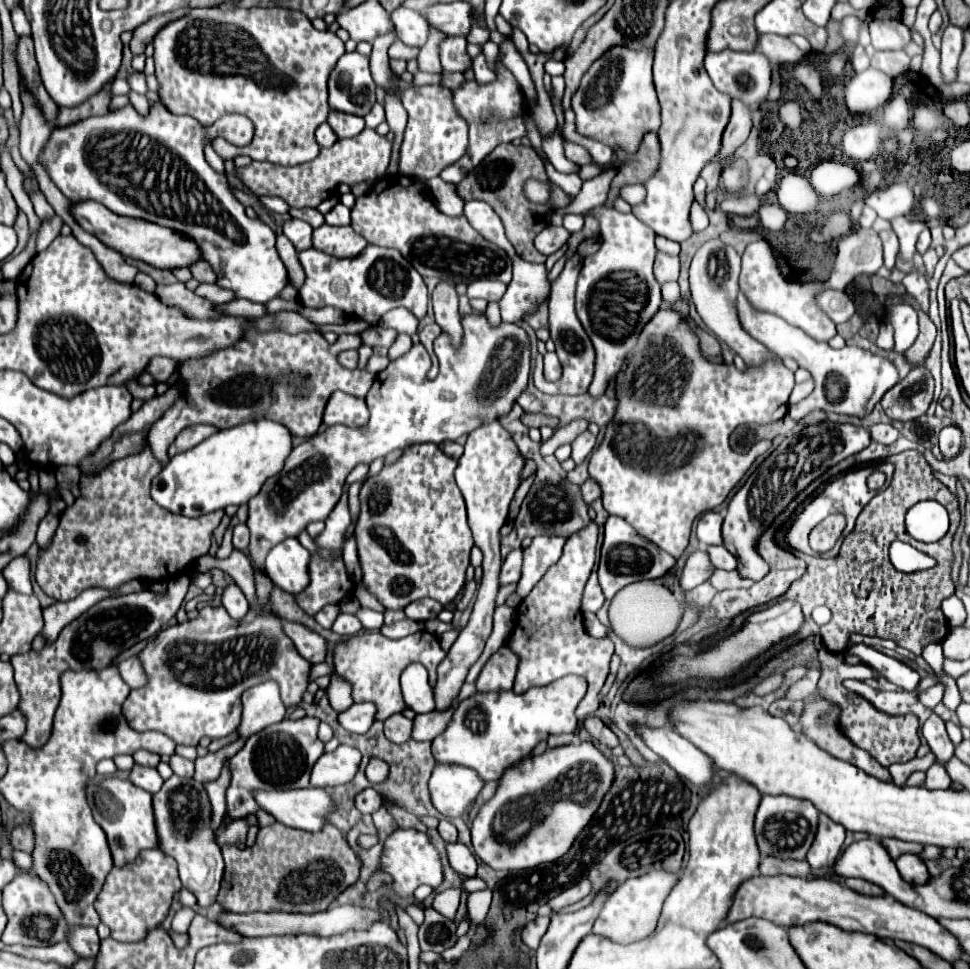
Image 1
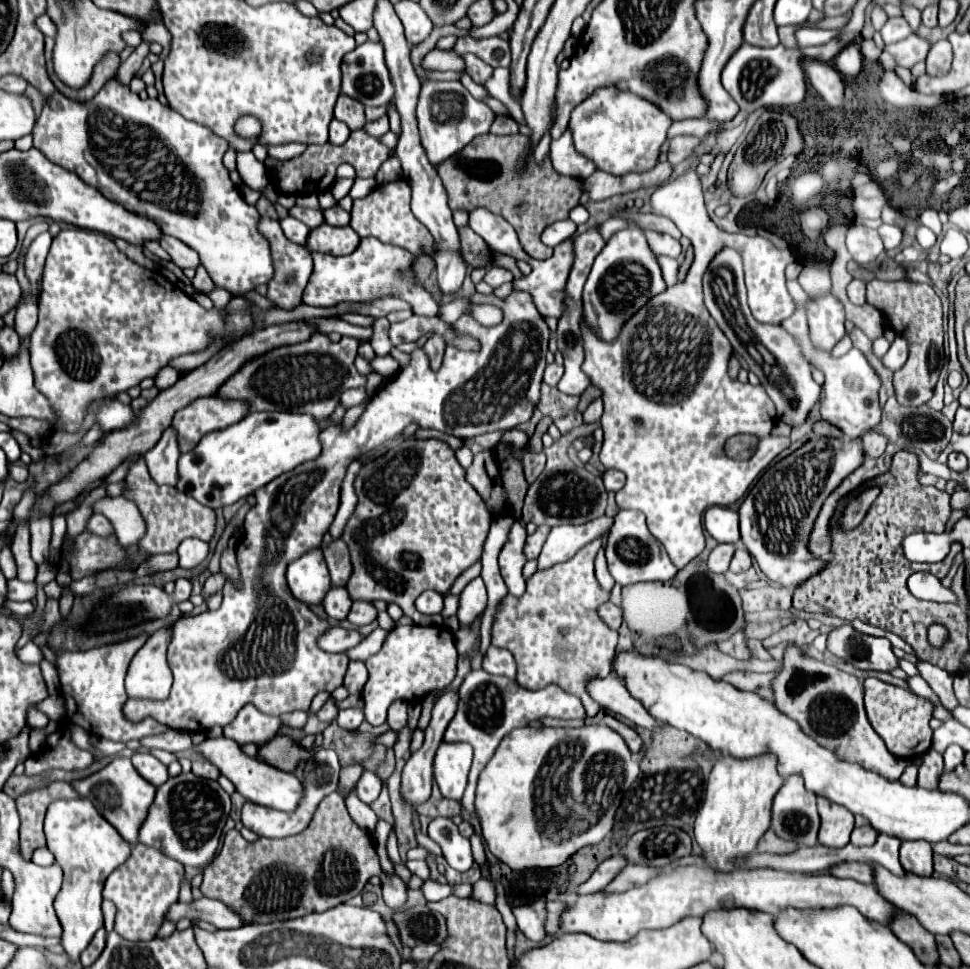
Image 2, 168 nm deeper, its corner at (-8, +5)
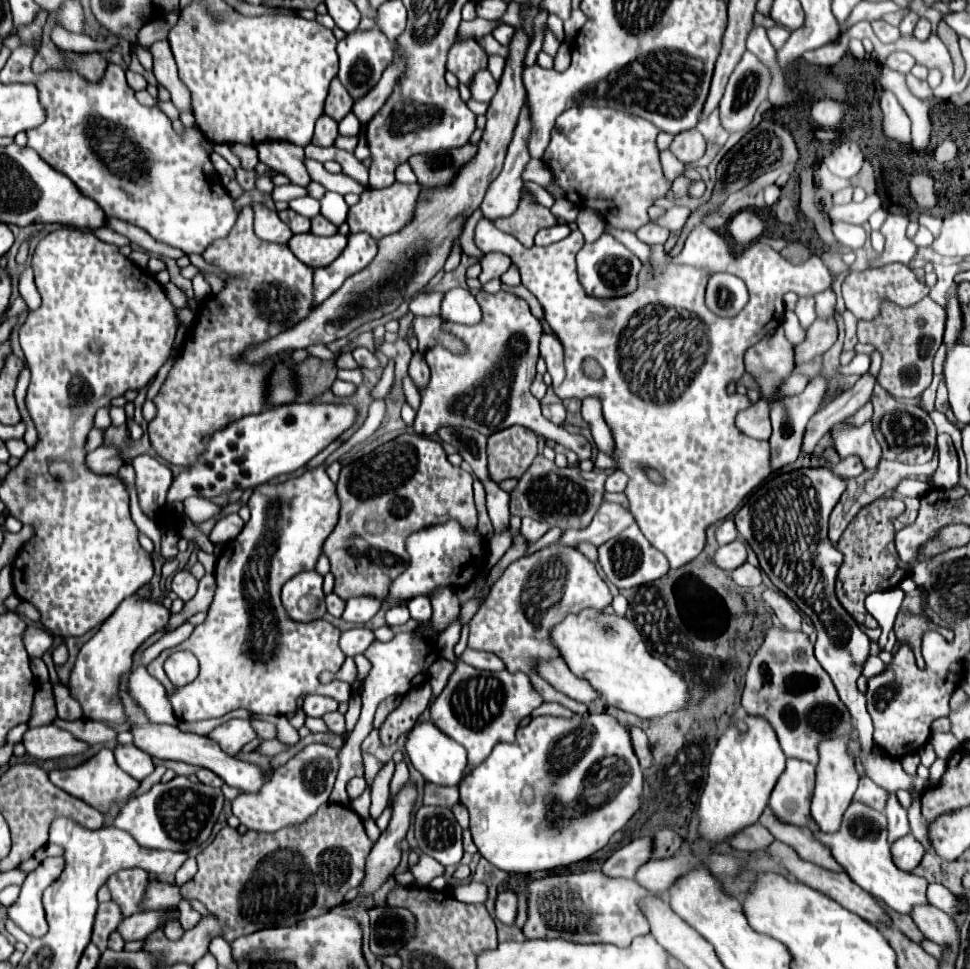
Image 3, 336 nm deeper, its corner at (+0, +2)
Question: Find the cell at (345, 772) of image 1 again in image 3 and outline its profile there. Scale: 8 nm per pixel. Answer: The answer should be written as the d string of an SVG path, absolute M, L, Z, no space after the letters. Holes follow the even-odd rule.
M308 744L300 750L292 760L274 770L274 776L268 784L260 788L256 794L240 794L232 802L232 812L248 830L276 832L288 824L298 824L310 818L322 804L328 802L332 792L340 760L340 750L328 744ZM308 780L308 786L306 786Z

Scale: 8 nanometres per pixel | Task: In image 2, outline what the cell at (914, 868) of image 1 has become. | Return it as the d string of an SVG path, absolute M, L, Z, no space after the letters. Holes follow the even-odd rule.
M902 841L900 863L906 871L922 877L932 875L932 845L924 841Z

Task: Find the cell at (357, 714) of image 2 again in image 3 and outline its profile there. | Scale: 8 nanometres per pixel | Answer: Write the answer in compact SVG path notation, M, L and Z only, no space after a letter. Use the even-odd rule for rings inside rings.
M328 712L328 714L322 716L322 720L324 720L324 724L328 726L330 732L342 734L342 732L346 730L346 726L344 726L344 716L342 716L340 712Z

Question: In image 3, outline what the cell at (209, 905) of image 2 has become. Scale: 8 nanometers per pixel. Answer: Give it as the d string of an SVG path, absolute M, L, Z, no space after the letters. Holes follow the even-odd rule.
M172 910L132 914L130 918L124 918L124 920L122 920L122 924L118 926L116 932L122 936L124 942L142 940L142 938L146 938L150 932L154 932L162 922L166 922L168 914L172 914Z

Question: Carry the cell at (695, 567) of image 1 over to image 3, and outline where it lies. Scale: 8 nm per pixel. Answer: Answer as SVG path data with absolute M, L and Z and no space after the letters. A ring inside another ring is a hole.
M734 540L732 544L726 544L726 546L718 548L718 552L714 556L714 562L722 570L734 570L734 568L742 566L746 562L746 558L748 558L746 546L740 540Z

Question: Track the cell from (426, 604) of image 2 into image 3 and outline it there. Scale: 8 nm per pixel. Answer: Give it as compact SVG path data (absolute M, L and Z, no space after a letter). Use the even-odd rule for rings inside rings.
M412 598L408 602L408 610L410 610L412 620L416 622L428 622L432 616L432 606L428 598Z

